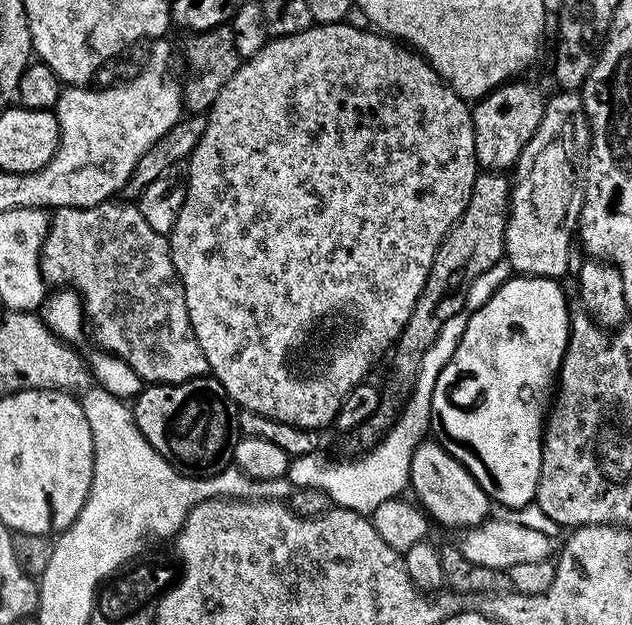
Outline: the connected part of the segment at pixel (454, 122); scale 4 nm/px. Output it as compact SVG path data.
M347 20L335 21L329 25L313 24L306 31L298 31L298 35L286 35L269 40L267 45L258 51L258 55L241 60L239 67L230 75L226 87L218 91L218 99L214 99L212 108L208 110L205 131L198 139L197 146L186 161L186 184L184 187L184 202L178 211L178 219L170 234L172 246L172 262L186 295L186 307L190 315L190 327L198 339L198 347L202 347L202 355L206 355L208 373L216 378L226 391L226 395L240 409L248 409L251 413L266 415L270 419L278 419L282 423L290 423L303 429L323 430L323 425L331 426L336 419L336 413L342 406L342 401L354 386L363 382L369 375L368 368L387 354L393 348L394 342L400 337L400 332L410 319L410 311L414 311L414 303L418 303L418 295L422 295L422 287L426 283L426 275L430 275L430 267L434 263L434 255L442 243L442 239L450 232L454 222L462 215L466 203L470 199L470 191L474 187L474 179L478 172L476 152L474 151L474 129L472 127L472 110L469 102L459 97L434 71L429 61L425 61L419 53L393 38L371 28L359 29L356 25L348 25Z

